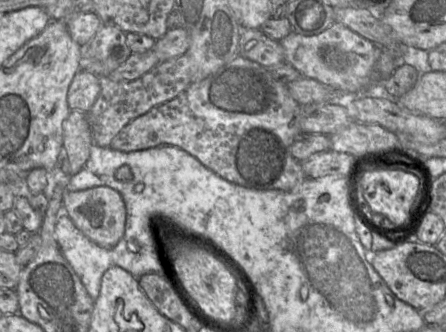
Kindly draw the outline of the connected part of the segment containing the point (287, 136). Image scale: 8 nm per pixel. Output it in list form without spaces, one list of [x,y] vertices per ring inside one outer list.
[[[238,54],[215,73],[191,83],[174,99],[153,107],[131,121],[114,137],[110,147],[132,152],[162,145],[176,146],[229,182],[250,189],[288,192],[308,178],[301,162],[290,153],[291,145],[302,134],[299,108],[286,83],[275,79],[266,67]]]

